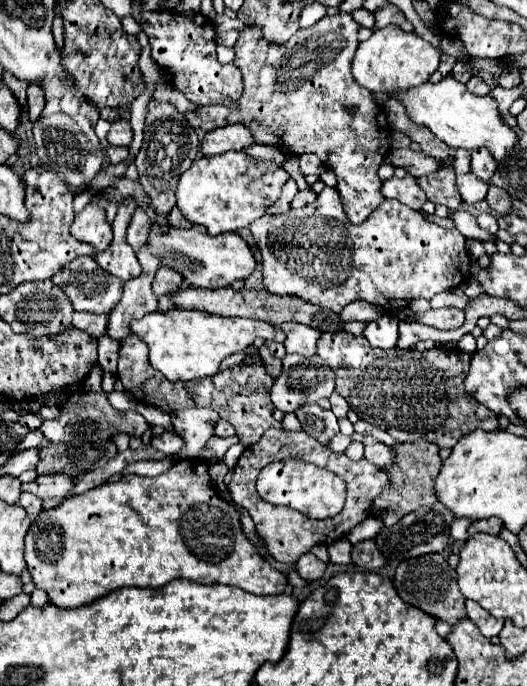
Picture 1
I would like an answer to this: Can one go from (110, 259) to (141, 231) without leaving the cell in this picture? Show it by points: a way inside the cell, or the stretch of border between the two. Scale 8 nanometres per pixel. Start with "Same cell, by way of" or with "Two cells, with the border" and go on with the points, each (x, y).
Two cells, with the border (129, 244), (136, 253)

